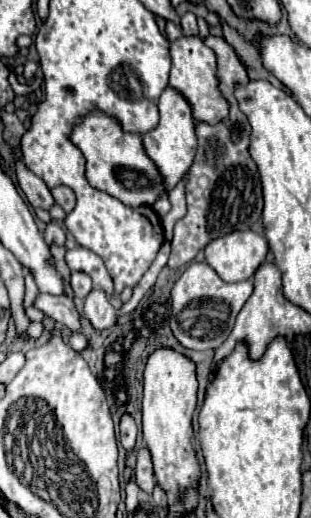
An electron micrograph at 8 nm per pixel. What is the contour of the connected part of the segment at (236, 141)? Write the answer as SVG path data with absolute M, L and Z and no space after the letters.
M209 34L203 42L215 50L217 54L217 78L223 96L229 100L229 118L211 126L205 122L197 124L197 138L199 148L189 170L189 180L185 186L187 194L187 214L175 222L173 240L171 240L171 256L169 266L181 268L183 264L191 262L199 250L203 250L211 240L217 236L225 236L235 230L249 230L259 218L263 210L263 192L261 180L257 172L255 160L249 154L251 142L251 124L247 116L239 108L239 100L235 100L235 84L247 84L249 76L241 60L237 58L233 46L221 38Z

